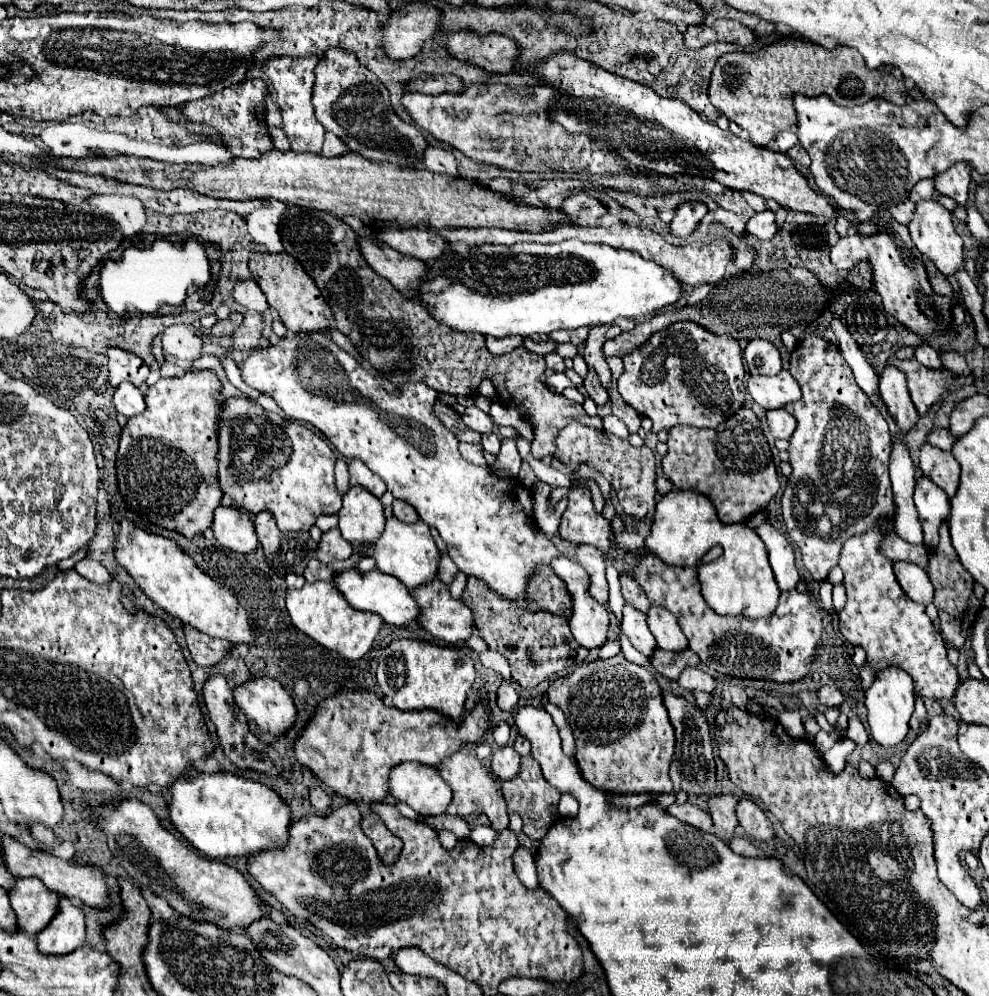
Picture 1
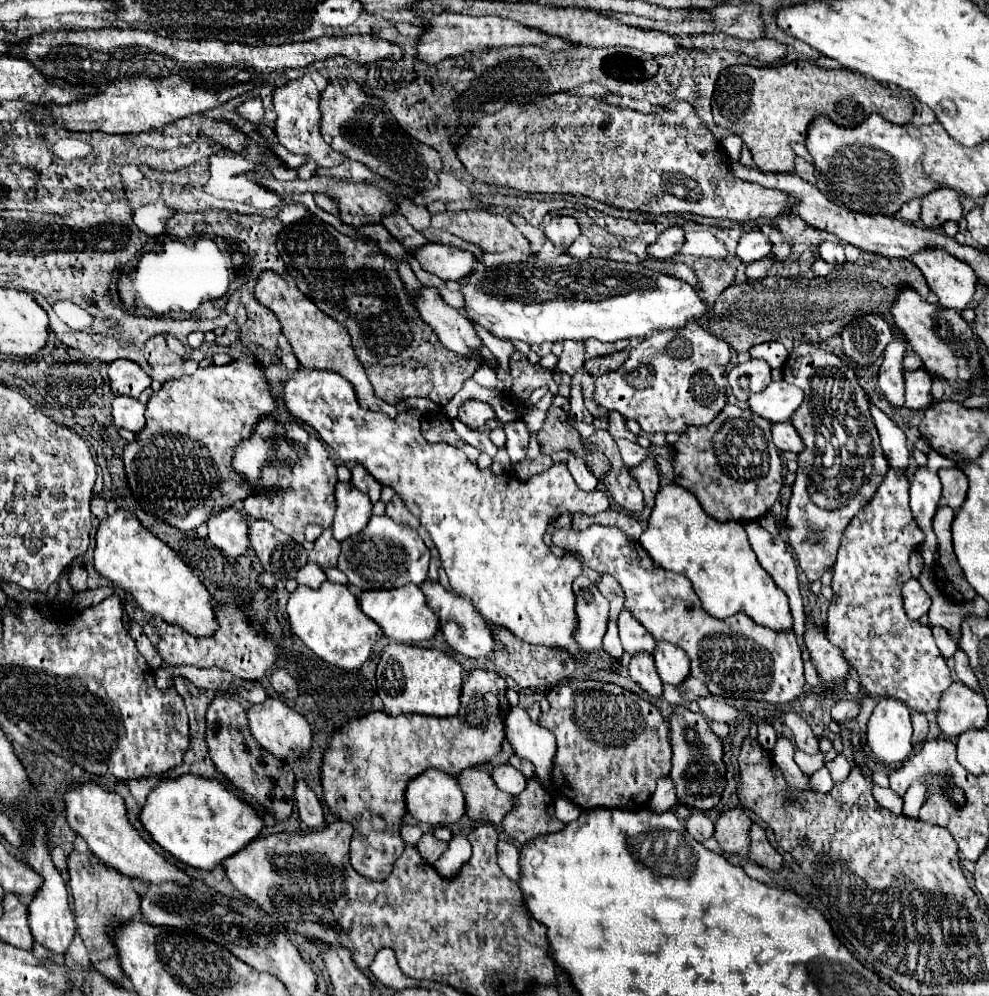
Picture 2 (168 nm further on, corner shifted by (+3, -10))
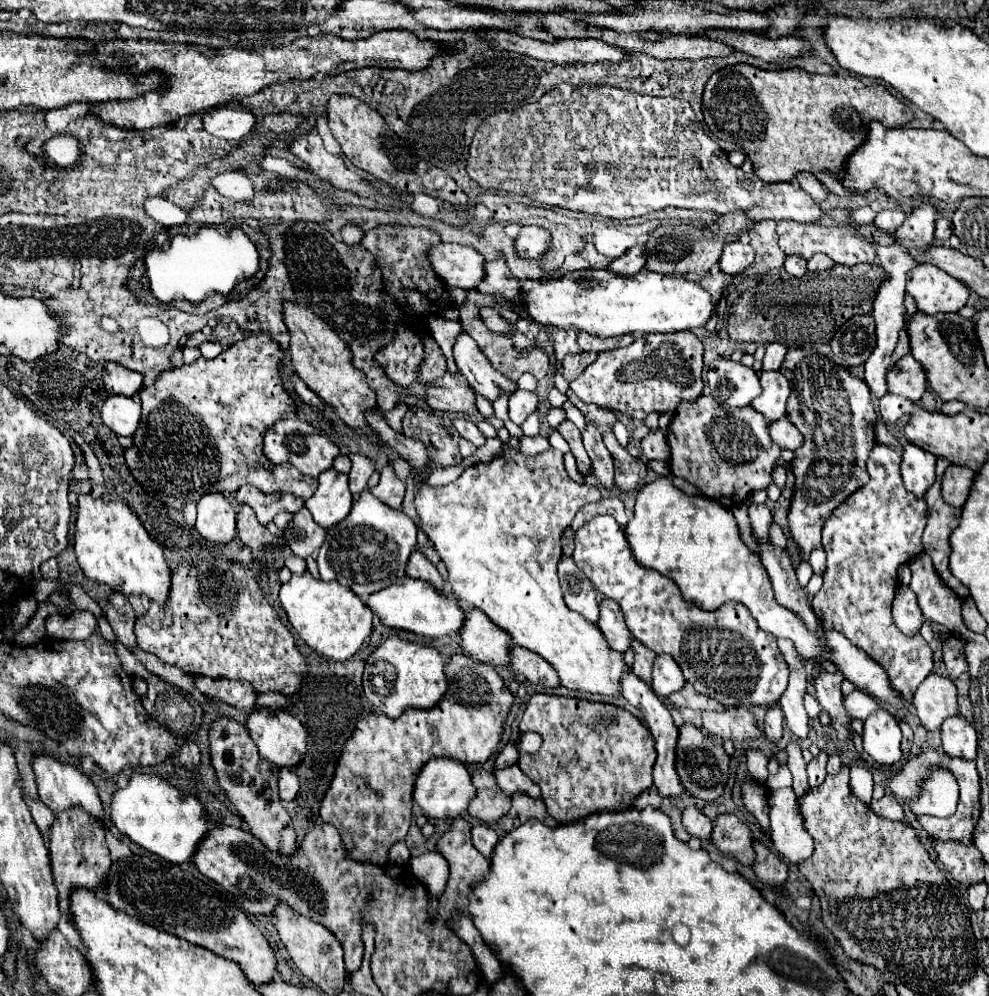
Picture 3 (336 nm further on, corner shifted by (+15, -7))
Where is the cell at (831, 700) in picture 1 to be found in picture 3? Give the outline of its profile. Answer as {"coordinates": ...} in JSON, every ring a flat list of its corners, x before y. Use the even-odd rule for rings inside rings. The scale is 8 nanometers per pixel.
{"coordinates":[[854,689,850,695,844,697,844,709,852,719,866,719,870,713,878,711,880,705,868,693]]}

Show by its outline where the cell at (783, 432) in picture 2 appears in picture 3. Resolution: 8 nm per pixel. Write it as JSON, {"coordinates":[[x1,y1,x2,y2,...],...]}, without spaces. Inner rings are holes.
{"coordinates":[[786,417,778,419,776,423,770,423,770,437,780,449,796,451,802,445,802,435,796,427,792,427,792,423]]}

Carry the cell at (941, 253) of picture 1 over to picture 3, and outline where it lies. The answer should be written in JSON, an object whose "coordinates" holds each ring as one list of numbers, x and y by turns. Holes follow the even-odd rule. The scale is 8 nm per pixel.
{"coordinates":[[920,263,908,271,906,291,916,299,918,311,926,315,956,313,966,305,970,295,960,279,954,279,930,263]]}

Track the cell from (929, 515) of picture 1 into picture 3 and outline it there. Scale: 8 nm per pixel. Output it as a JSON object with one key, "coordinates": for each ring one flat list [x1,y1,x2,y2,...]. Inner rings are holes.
{"coordinates":[[912,443,904,445,904,455,902,455,902,481,904,487,914,493,916,497,922,497,928,487,936,481,936,457]]}

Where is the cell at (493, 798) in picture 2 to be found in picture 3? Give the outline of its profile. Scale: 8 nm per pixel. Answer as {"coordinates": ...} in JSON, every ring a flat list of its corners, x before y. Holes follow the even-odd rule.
{"coordinates":[[478,767,472,773,472,783,476,787,474,799,468,803,468,813,488,825,496,823,510,809,510,797,496,785,496,779,486,769]]}

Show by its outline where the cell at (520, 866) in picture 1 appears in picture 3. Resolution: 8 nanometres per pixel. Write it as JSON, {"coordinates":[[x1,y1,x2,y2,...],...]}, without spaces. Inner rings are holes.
{"coordinates":[[476,825,472,827,472,843,486,859,490,859,494,853,494,847,498,845,498,833,488,825]]}

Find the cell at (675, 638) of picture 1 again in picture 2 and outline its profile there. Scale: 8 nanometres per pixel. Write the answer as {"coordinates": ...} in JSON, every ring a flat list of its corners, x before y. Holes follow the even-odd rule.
{"coordinates":[[658,642,654,660,656,660,656,668,658,668,658,674,664,684,678,686,690,674,688,656,684,654,684,650,680,650,678,646,672,646,670,642,668,644]]}

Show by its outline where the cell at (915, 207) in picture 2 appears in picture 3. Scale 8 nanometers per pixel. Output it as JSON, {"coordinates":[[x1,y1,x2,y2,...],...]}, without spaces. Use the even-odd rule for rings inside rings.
{"coordinates":[[888,209,888,211,880,211,876,215,876,225,884,231,896,231,906,219,906,213,902,209]]}

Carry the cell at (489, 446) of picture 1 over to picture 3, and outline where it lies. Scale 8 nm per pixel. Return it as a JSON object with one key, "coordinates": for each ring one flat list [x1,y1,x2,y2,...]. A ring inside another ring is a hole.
{"coordinates":[[454,417,452,423,454,423,456,431,460,433,460,437,466,439,466,441,470,441,472,445,482,447,482,445,486,443,486,437,478,431,478,427,476,427,472,421,468,421,468,419,464,419,464,417]]}

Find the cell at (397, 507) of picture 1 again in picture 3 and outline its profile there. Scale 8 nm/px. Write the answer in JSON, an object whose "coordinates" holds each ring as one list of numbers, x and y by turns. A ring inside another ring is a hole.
{"coordinates":[[384,467,380,473,380,483,376,487,370,489,370,493,374,497,378,497,382,503,386,503,392,509,402,509,402,501,404,501,404,493,406,487,404,483,394,475,394,471,390,467]]}

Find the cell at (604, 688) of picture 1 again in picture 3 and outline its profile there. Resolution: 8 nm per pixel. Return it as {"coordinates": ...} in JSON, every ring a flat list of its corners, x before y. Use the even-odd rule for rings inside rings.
{"coordinates":[[534,693,520,721,520,733,536,731,542,735,542,747,536,755,520,755,518,767,542,789,548,813,558,823,572,823,596,811,624,811,634,799,652,785,652,767,656,761,654,739,650,731,632,713,618,705,596,703,578,697]]}

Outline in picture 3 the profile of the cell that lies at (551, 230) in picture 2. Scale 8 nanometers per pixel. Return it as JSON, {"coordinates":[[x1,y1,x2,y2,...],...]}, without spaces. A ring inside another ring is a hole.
{"coordinates":[[538,225,524,227,520,231,520,235,516,237,518,255,528,257,528,259,538,259,542,253,546,253,548,243,550,243,550,233]]}

